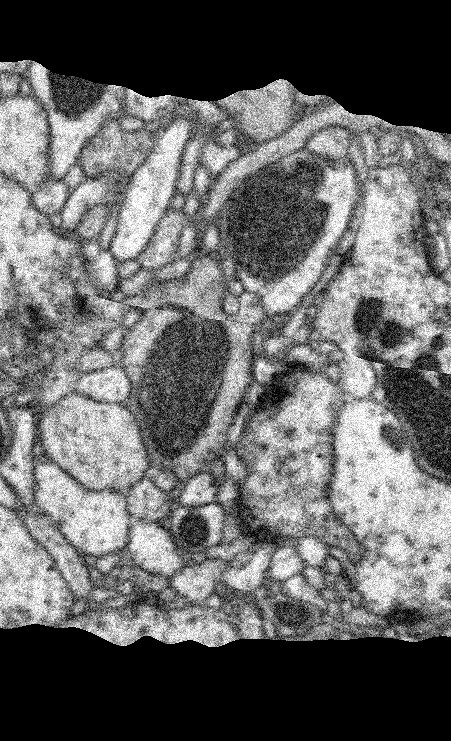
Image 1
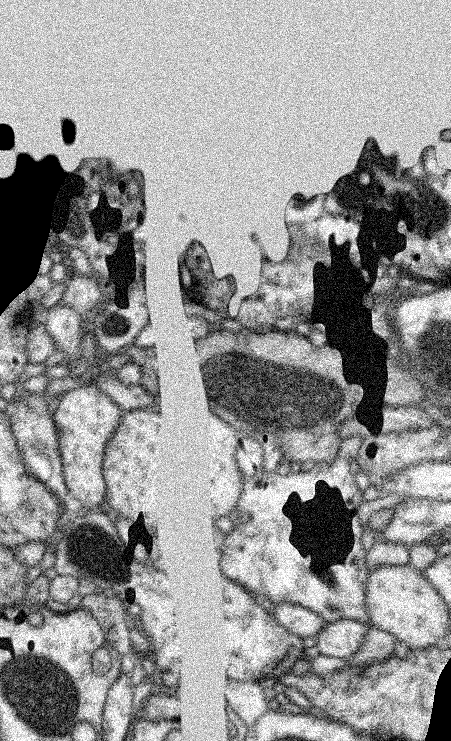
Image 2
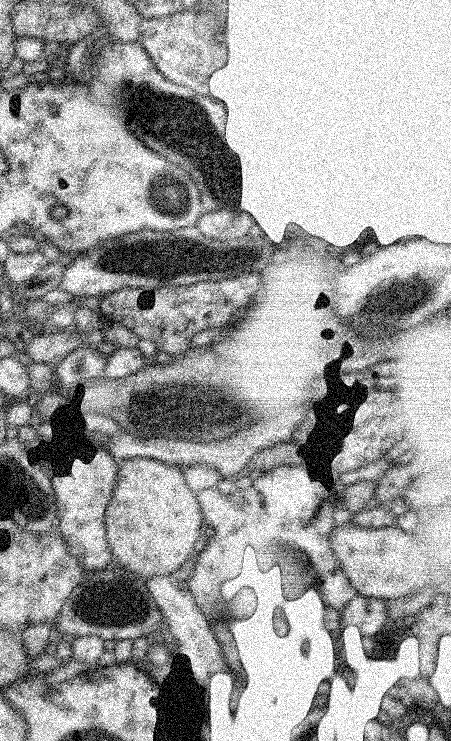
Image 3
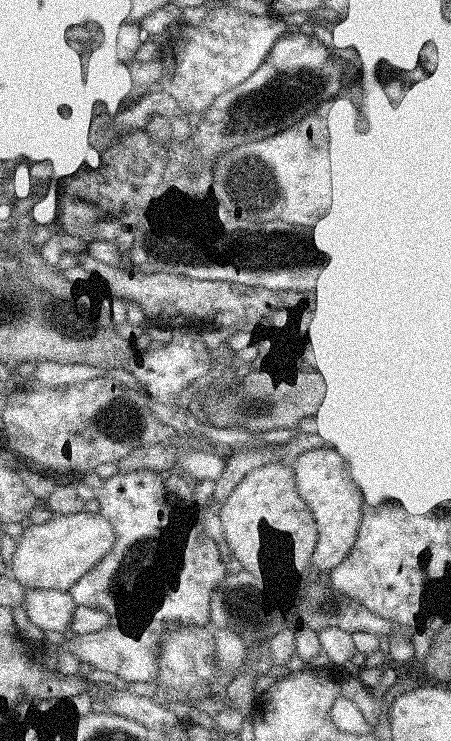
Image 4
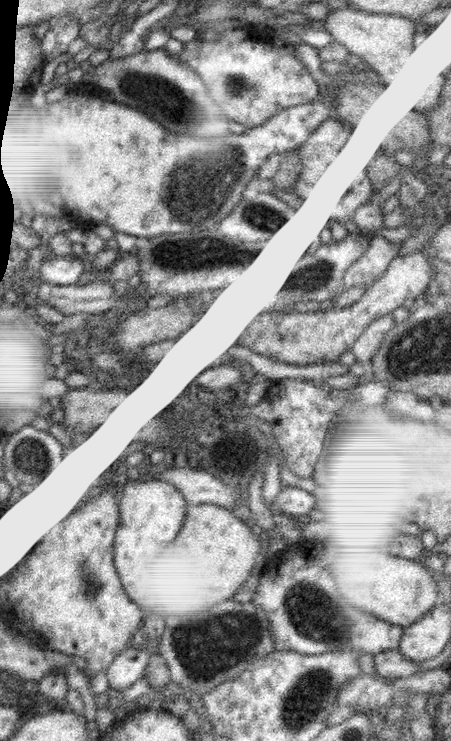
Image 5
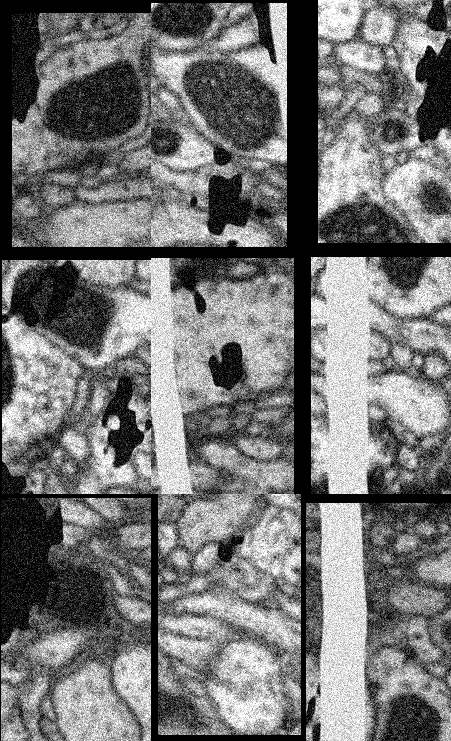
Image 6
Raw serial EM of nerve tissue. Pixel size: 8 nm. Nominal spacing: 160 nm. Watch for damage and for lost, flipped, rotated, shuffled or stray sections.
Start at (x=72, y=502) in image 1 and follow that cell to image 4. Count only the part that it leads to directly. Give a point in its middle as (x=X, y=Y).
(x=331, y=480)

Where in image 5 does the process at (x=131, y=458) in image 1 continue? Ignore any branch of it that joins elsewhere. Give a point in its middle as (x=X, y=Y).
(x=214, y=551)

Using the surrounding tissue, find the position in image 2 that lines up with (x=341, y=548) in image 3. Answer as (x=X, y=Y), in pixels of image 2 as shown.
(x=361, y=566)

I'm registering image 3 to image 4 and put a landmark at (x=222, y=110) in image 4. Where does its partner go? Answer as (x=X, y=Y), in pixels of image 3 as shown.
(x=201, y=112)

